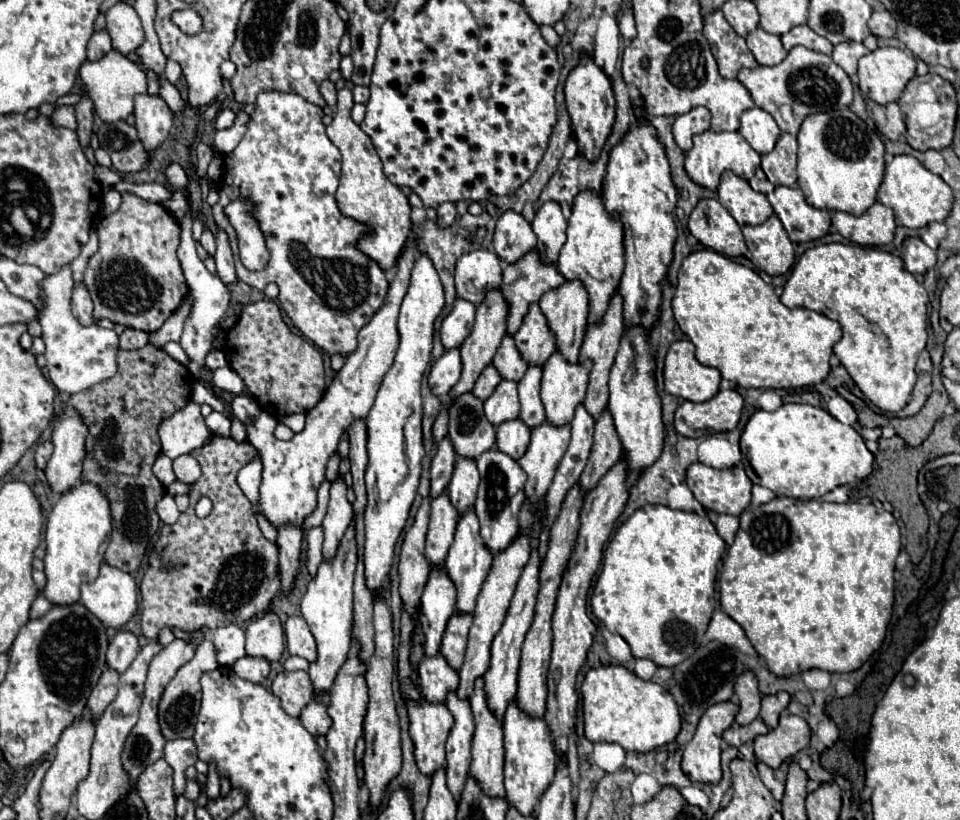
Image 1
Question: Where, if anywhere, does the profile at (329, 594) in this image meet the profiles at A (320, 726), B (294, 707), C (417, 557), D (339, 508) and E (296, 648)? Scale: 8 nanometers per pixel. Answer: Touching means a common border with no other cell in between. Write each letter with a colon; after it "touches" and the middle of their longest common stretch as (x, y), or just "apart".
A: touches (321, 691)
B: touches (311, 681)
C: apart
D: touches (340, 540)
E: touches (313, 637)

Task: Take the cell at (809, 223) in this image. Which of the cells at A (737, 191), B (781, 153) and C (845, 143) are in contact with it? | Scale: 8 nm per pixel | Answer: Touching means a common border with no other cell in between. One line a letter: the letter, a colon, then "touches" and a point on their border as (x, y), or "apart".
A: touches (770, 203)
B: touches (786, 185)
C: touches (808, 202)

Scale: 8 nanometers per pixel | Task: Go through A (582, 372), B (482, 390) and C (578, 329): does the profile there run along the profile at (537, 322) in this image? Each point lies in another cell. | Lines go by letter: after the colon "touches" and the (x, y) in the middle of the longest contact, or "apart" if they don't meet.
A: touches (548, 359)
B: apart
C: touches (548, 325)

